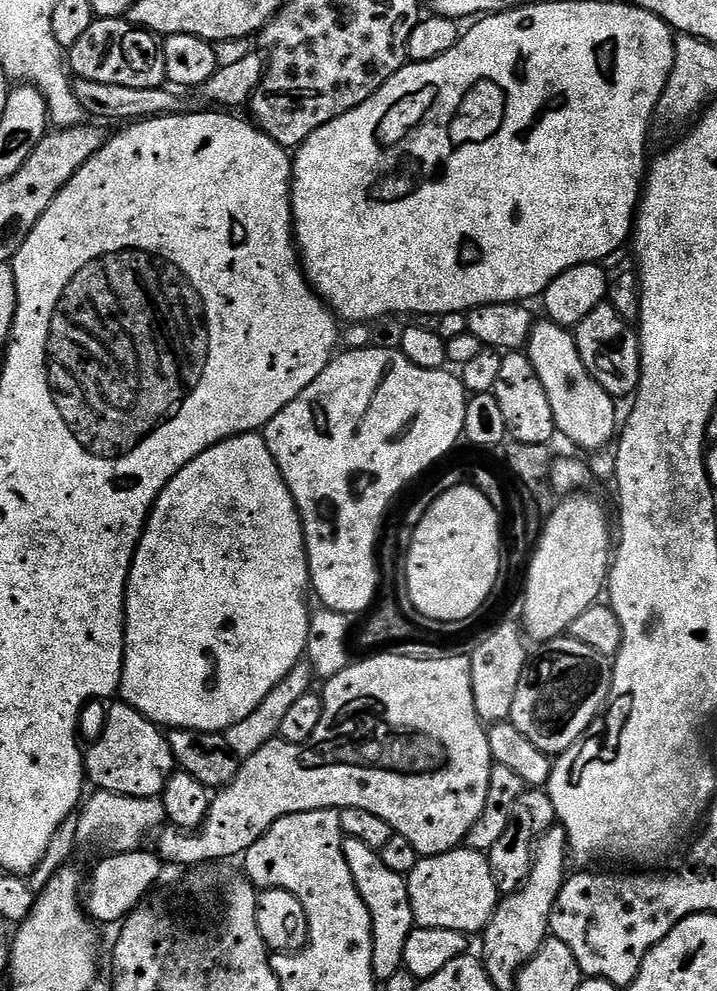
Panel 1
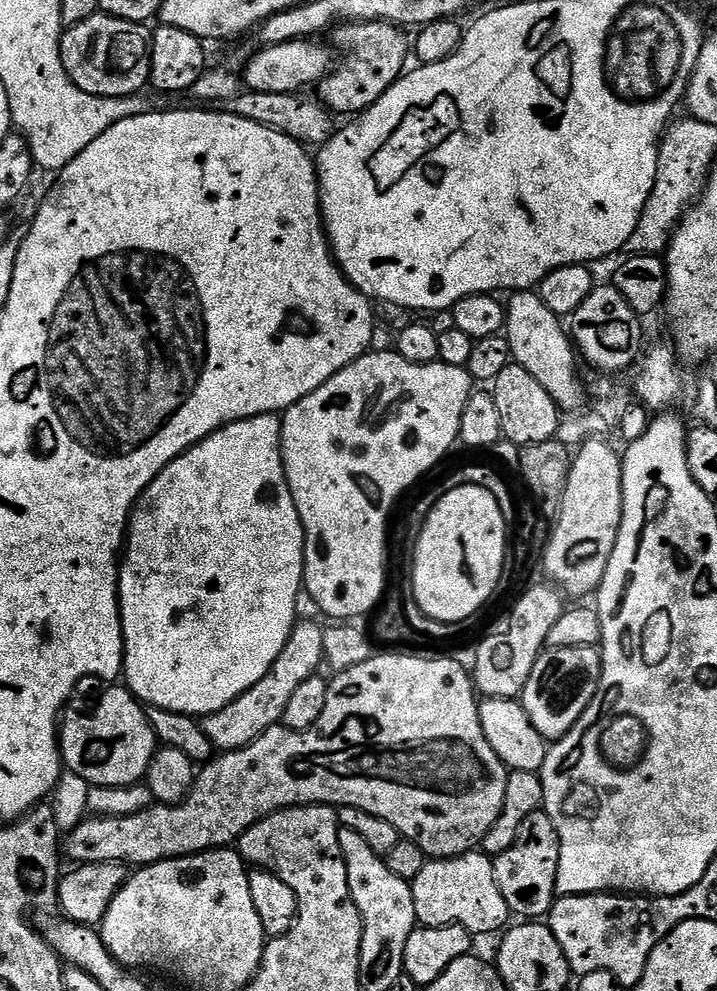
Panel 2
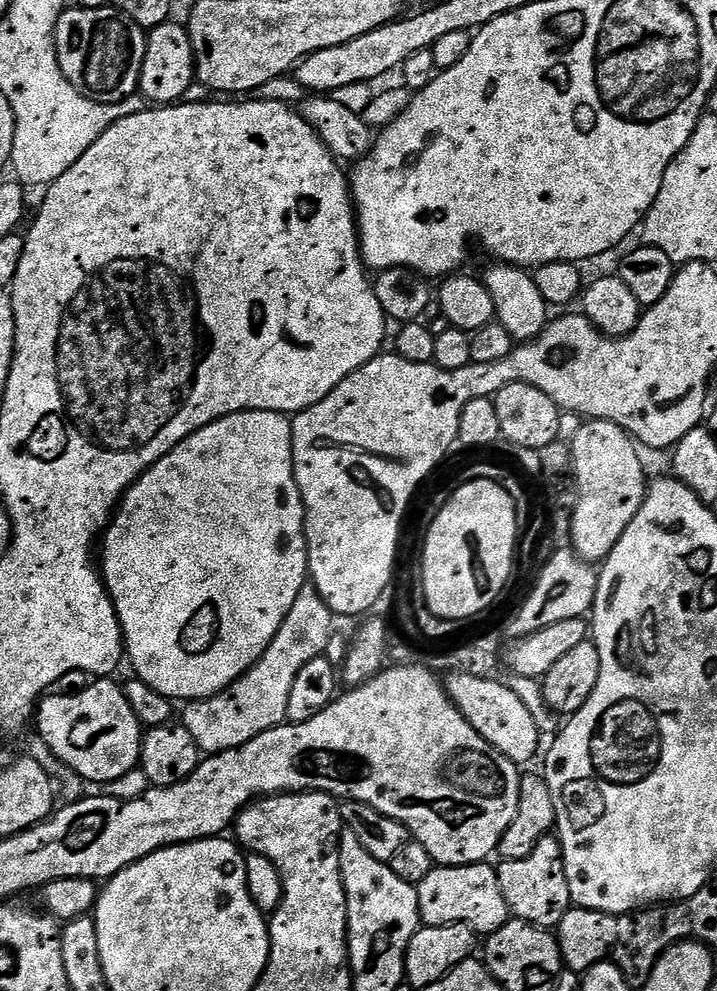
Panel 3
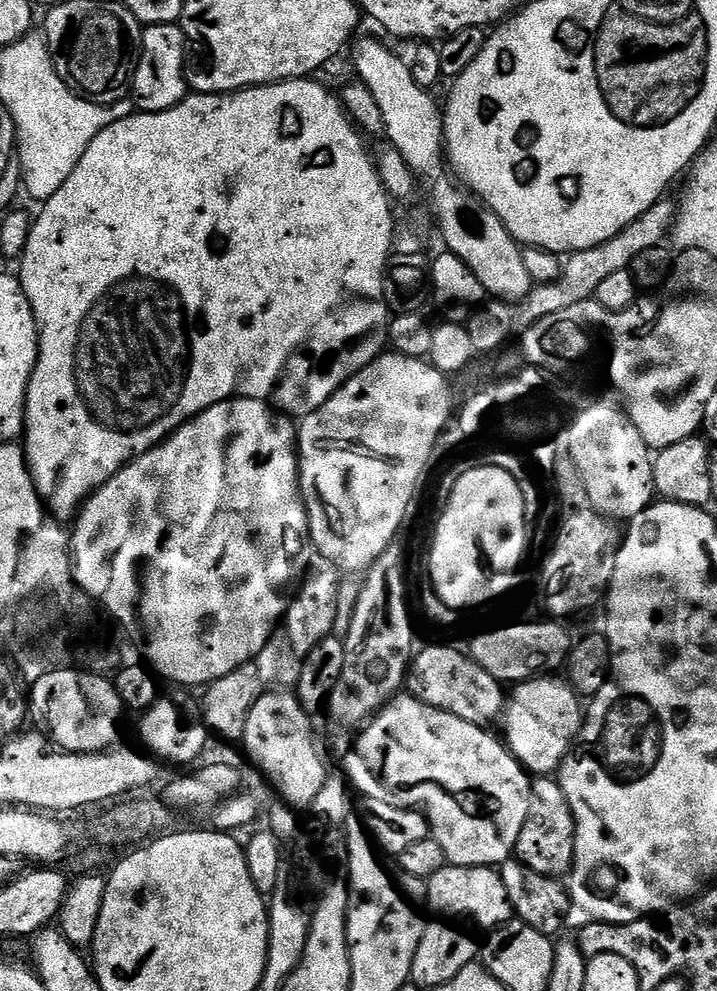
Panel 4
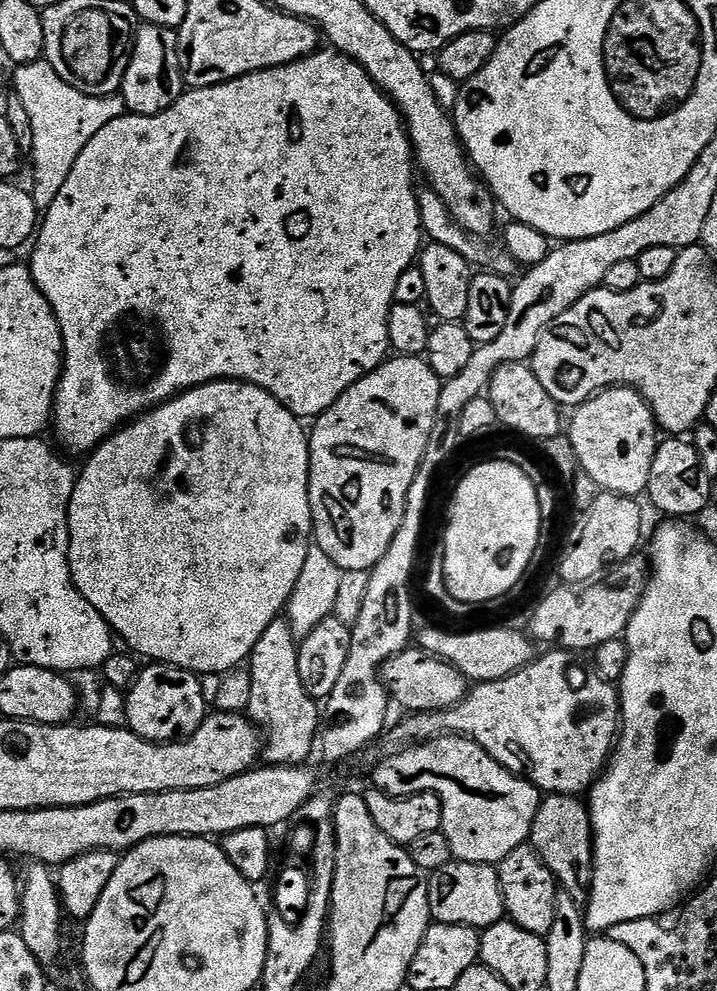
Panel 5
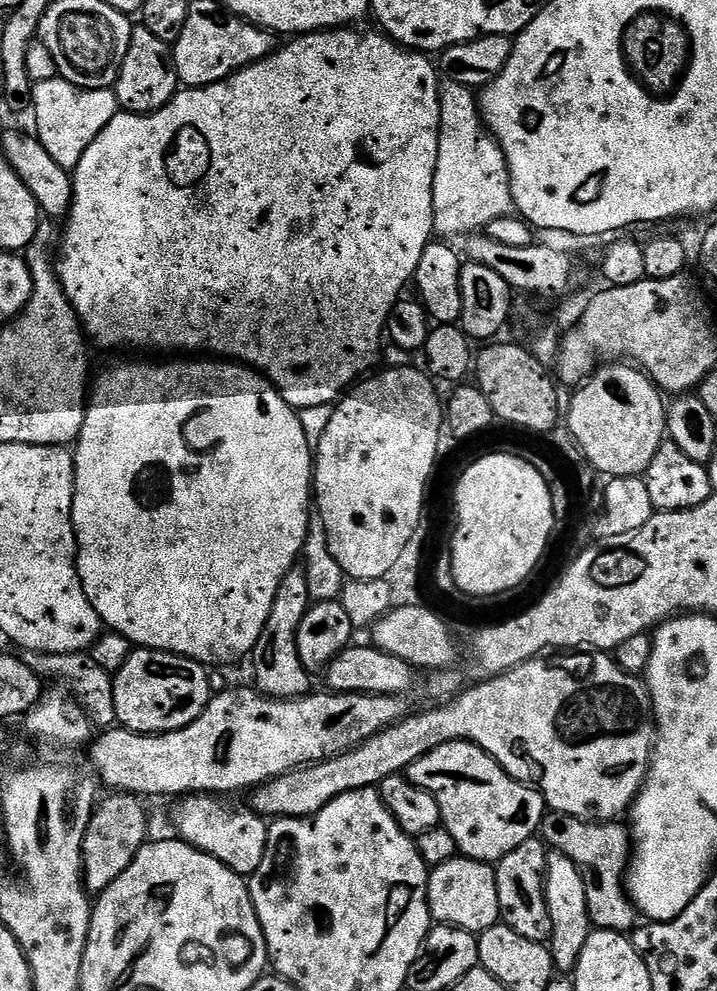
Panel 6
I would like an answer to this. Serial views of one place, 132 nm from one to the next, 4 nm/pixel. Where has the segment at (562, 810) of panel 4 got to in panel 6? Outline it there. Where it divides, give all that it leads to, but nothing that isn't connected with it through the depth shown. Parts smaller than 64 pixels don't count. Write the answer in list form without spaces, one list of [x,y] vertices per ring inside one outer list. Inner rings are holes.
[[[549,811],[544,817],[542,836],[549,849],[566,854],[578,866],[586,882],[586,906],[593,929],[631,933],[638,924],[636,905],[628,898],[626,873],[634,856],[634,845],[627,827],[620,822],[579,820],[561,812]]]

